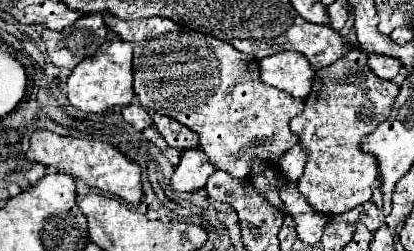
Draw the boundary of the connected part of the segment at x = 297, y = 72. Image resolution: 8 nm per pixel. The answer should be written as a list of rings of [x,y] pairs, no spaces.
[[[295,50],[279,52],[275,56],[259,60],[259,70],[263,84],[279,88],[281,92],[287,92],[297,100],[307,98],[315,76],[309,66],[309,60]]]

